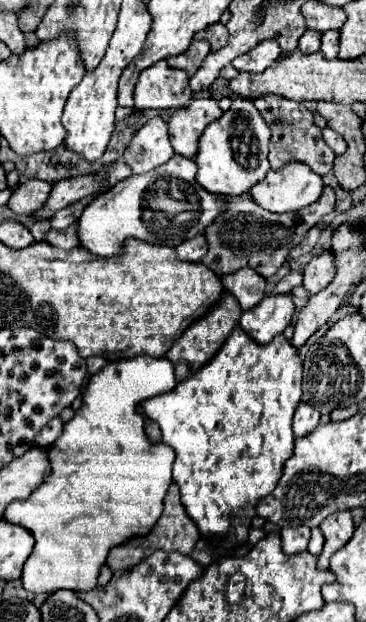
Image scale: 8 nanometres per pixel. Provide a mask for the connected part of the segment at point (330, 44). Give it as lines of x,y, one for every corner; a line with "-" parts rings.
337,30
323,32
323,36
321,36
321,52
329,60
337,58
337,52
339,52
339,32

